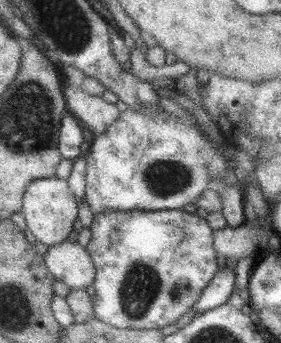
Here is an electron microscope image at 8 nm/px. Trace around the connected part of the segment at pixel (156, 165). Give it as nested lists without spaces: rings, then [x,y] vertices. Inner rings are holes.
[[[127,107],[125,111],[119,113],[119,117],[111,125],[104,129],[103,133],[94,136],[91,142],[89,152],[83,155],[85,159],[85,197],[84,201],[89,205],[89,211],[95,216],[96,214],[102,213],[104,210],[120,210],[120,211],[159,211],[169,209],[180,209],[186,203],[195,205],[195,201],[199,200],[201,192],[205,188],[209,188],[212,185],[213,178],[224,179],[227,175],[227,161],[225,161],[225,155],[221,155],[218,151],[215,151],[215,145],[211,141],[206,140],[205,133],[201,133],[199,124],[196,122],[195,117],[192,113],[186,115],[183,118],[175,117],[171,113],[166,113],[164,110],[157,111],[155,115],[143,115],[140,112],[133,111],[133,109]]]

